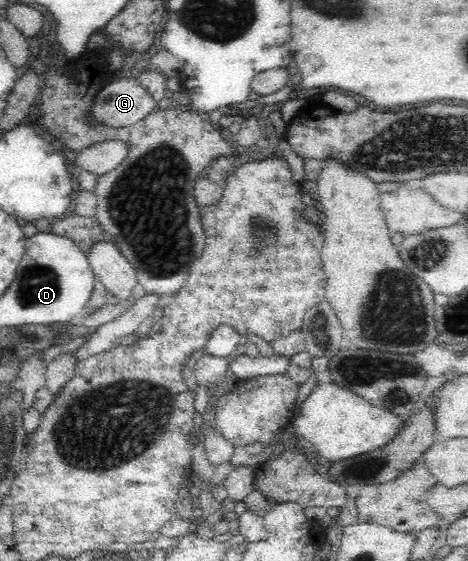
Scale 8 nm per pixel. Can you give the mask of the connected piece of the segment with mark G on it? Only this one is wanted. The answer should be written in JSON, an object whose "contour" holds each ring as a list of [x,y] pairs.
{"contour":[[[120,79],[102,87],[92,103],[92,115],[104,126],[122,128],[138,124],[158,105],[138,79]]]}

